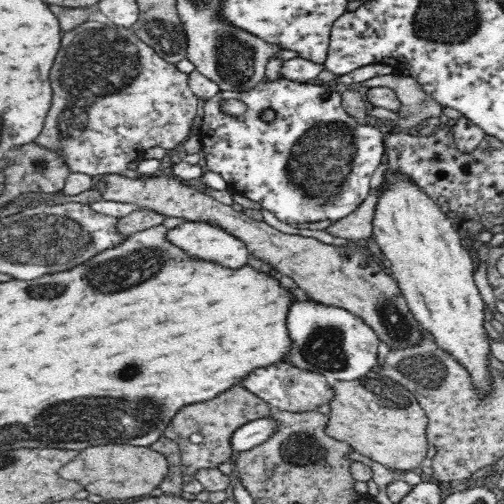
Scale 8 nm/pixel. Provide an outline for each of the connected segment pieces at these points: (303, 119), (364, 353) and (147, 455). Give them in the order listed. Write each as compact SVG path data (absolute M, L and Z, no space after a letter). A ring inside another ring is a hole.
M265 75L254 87L241 93L220 89L214 96L205 99L203 110L204 115L201 118L202 125L198 136L202 143L201 149L202 152L204 152L207 172L219 174L226 181L231 193L236 193L250 200L258 201L265 210L271 212L280 222L291 226L296 226L298 223L316 222L326 219L338 222L338 220L346 218L346 214L352 214L354 210L357 210L358 206L362 205L362 202L364 202L364 199L366 200L370 195L370 178L372 178L376 166L381 166L380 160L382 160L382 154L384 154L382 133L380 133L378 129L368 124L365 125L362 121L348 116L341 103L341 93L334 91L329 85L298 82L290 80L282 75L278 78L270 79L268 75ZM224 99L242 100L247 106L246 112L236 118L224 116L218 108L218 102ZM263 108L273 108L277 112L277 119L273 123L264 123L258 118L258 112Z
M312 299L292 302L286 314L286 328L290 348L284 361L300 370L325 376L330 383L362 378L376 364L380 339L364 319L349 310L318 304Z
M113 444L90 446L82 450L72 462L62 466L60 476L62 478L72 478L92 494L98 494L102 498L136 498L148 494L156 484L162 482L164 474L168 472L166 459L161 452L154 451L150 446L134 446L129 444Z

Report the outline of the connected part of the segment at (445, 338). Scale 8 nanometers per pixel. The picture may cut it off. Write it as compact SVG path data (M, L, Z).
M390 167L379 168L382 172L382 182L377 188L378 204L374 208L372 218L373 237L390 261L390 274L396 279L412 314L420 324L420 327L435 337L435 342L452 353L452 356L470 371L470 377L474 379L476 387L482 391L489 390L489 363L486 359L489 350L487 344L488 334L482 322L484 322L484 301L478 293L474 283L474 268L472 268L472 256L462 245L463 237L454 229L454 224L448 216L434 203L426 191L420 189L420 185L410 179L408 175L398 169Z

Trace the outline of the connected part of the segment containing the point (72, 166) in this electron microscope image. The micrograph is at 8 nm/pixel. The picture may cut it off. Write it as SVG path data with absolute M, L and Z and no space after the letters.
M86 21L76 28L62 34L62 46L58 50L58 56L54 58L54 66L50 68L50 90L52 90L52 100L50 100L50 112L46 116L44 126L40 134L35 138L35 143L42 148L47 148L50 152L61 156L70 173L82 173L92 176L99 174L120 174L128 168L130 162L134 162L136 156L143 154L152 146L160 146L166 150L172 150L182 144L191 134L190 126L196 116L196 104L198 97L190 90L189 78L186 73L178 71L174 64L170 64L163 59L153 47L142 42L130 28L116 26L113 23L102 23L98 21Z

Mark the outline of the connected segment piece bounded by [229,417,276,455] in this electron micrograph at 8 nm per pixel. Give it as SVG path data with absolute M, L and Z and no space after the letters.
M269 417L245 422L230 435L229 443L234 455L262 444L275 428L275 422Z

